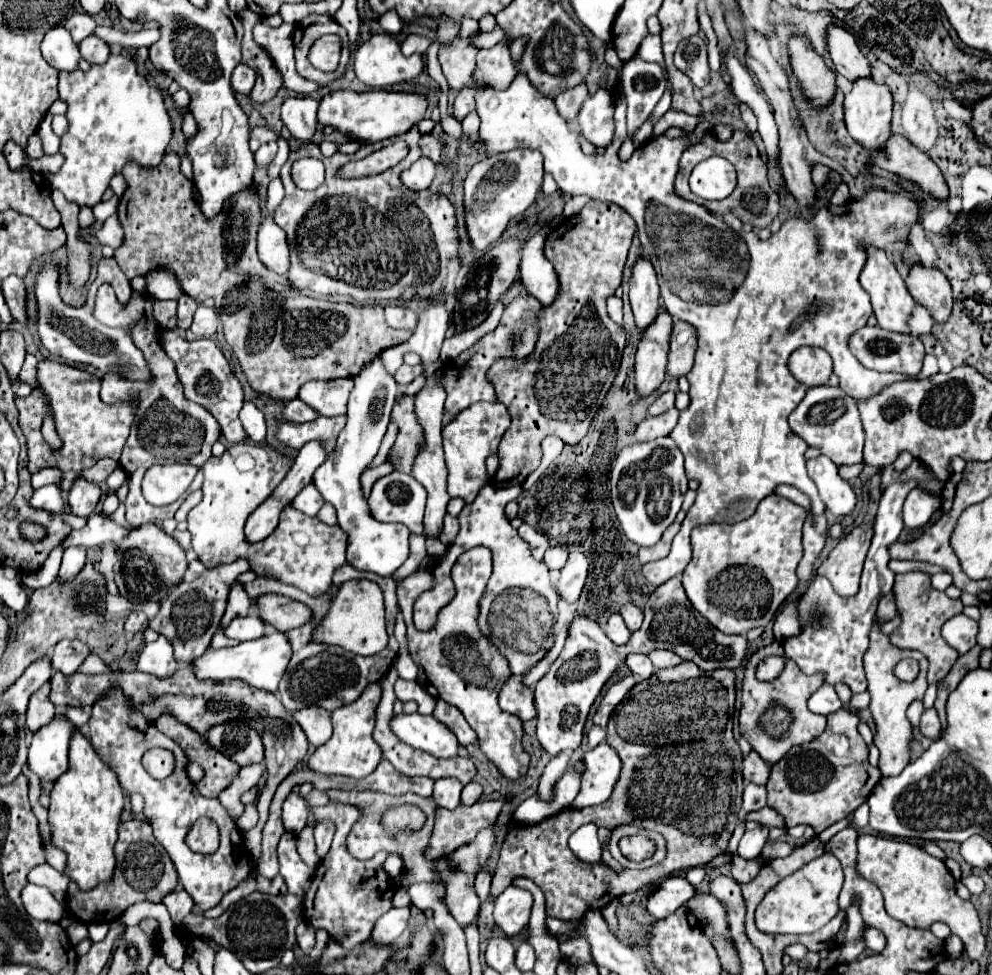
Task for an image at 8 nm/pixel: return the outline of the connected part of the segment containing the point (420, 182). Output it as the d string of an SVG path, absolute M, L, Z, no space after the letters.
M421 157L407 171L401 173L401 181L413 191L429 189L431 181L435 179L435 171L437 171L437 163L431 161L429 157Z

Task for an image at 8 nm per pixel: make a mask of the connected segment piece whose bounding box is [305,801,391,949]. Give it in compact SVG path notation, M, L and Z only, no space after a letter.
M331 801L325 806L313 807L312 818L314 820L315 816L317 819L333 819L337 823L337 829L327 857L321 861L321 867L325 871L319 879L319 885L317 885L317 891L311 903L313 907L305 909L305 913L307 913L309 923L315 929L325 929L333 939L343 943L343 947L351 949L357 943L363 943L365 939L369 939L375 921L391 909L391 903L379 897L379 887L373 881L377 871L385 863L385 855L375 855L373 859L367 859L367 861L359 861L351 857L347 849L347 835L351 833L353 825L361 819L361 813L357 807Z

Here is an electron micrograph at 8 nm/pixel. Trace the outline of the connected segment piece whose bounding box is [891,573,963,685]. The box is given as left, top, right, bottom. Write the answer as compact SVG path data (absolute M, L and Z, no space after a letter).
M927 573L897 575L893 593L897 597L897 611L901 613L903 621L897 629L897 633L891 633L891 643L897 647L903 647L903 649L921 651L929 659L929 673L927 673L929 685L939 683L949 673L949 669L953 667L953 663L959 657L959 653L951 645L947 645L947 641L943 639L941 627L949 617L961 613L961 609L963 609L961 601L951 601L947 595L943 595L943 591L933 589Z

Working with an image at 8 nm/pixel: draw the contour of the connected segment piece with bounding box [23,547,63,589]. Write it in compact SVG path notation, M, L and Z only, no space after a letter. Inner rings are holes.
M55 549L49 559L45 561L45 565L35 571L35 573L29 573L29 575L23 575L23 583L31 589L39 589L39 587L47 587L55 581L57 577L57 571L59 571L59 563L61 563L61 555L63 555L63 549Z

